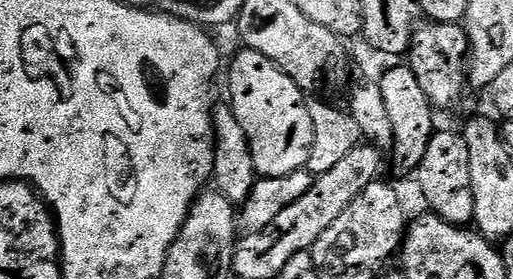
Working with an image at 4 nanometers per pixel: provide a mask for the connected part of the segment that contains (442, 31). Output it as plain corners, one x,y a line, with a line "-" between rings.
421,21
412,32
406,65
418,76
418,84
422,84
422,92
426,92
433,111
454,109
463,100
464,90
469,89
470,47
463,25

